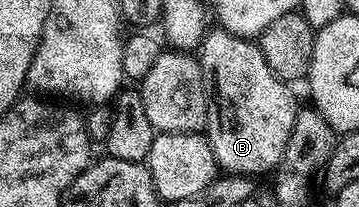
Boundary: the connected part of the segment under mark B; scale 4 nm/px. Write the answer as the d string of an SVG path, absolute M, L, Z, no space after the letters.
M220 26L214 29L214 32L213 29L206 31L196 53L209 98L207 139L211 150L218 165L226 173L254 178L260 177L260 172L272 173L285 156L287 138L291 138L291 126L295 126L298 101L293 101L293 96L289 93L290 85L280 80L271 70L271 66L267 66L267 58L263 58L260 43L225 32Z

